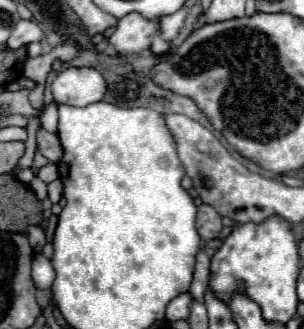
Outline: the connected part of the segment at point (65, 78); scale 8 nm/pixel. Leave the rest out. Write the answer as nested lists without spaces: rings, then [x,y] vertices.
[[[69,67],[57,75],[51,89],[53,89],[53,97],[57,103],[85,107],[105,97],[107,83],[103,75],[95,69]]]

